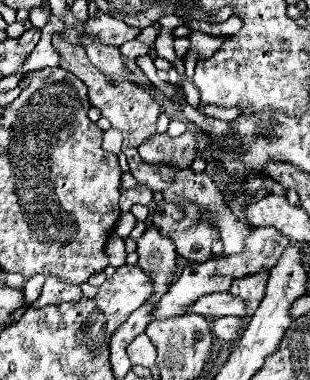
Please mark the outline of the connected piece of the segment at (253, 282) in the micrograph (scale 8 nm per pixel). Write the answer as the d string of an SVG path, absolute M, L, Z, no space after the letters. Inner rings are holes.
M262 269L258 273L252 273L252 275L246 275L246 277L238 277L232 281L228 293L232 297L240 297L246 305L246 315L242 317L242 327L246 329L256 307L260 305L262 301L262 295L264 295L264 285L268 281L268 271Z

